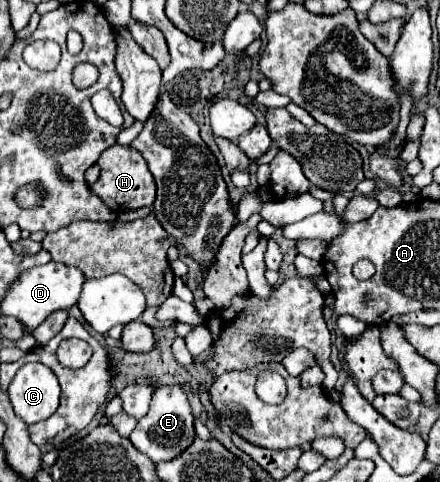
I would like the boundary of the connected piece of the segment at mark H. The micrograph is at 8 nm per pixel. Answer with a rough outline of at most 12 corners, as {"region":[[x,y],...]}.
{"region":[[131,146],[101,154],[91,190],[113,212],[153,206],[155,180]]}

